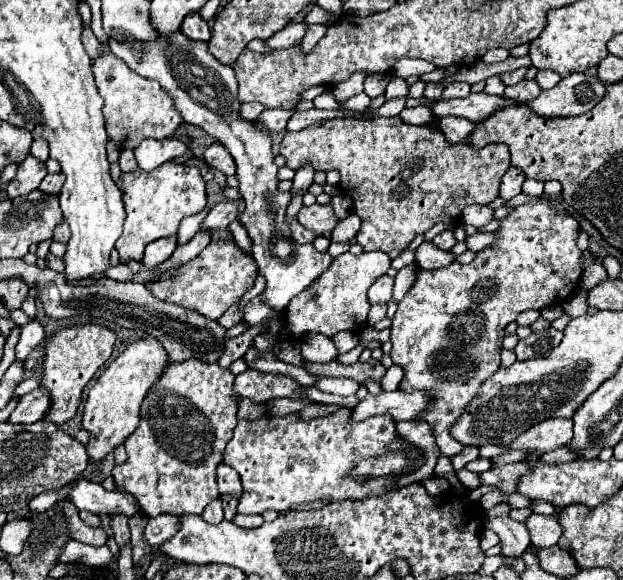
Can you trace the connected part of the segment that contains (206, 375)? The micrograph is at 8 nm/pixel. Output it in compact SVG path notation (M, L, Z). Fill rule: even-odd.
M182 361L170 363L162 373L160 383L150 389L142 403L142 419L138 429L126 439L128 459L112 469L112 477L118 487L132 493L140 509L148 515L200 515L202 501L214 501L220 497L216 483L216 467L222 463L224 447L232 437L236 425L238 399L234 395L234 375L228 369L220 369L218 363Z

